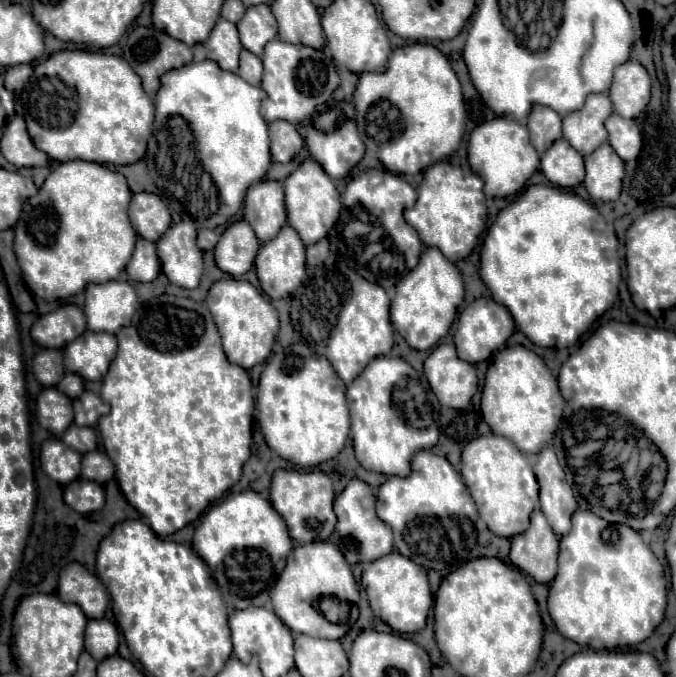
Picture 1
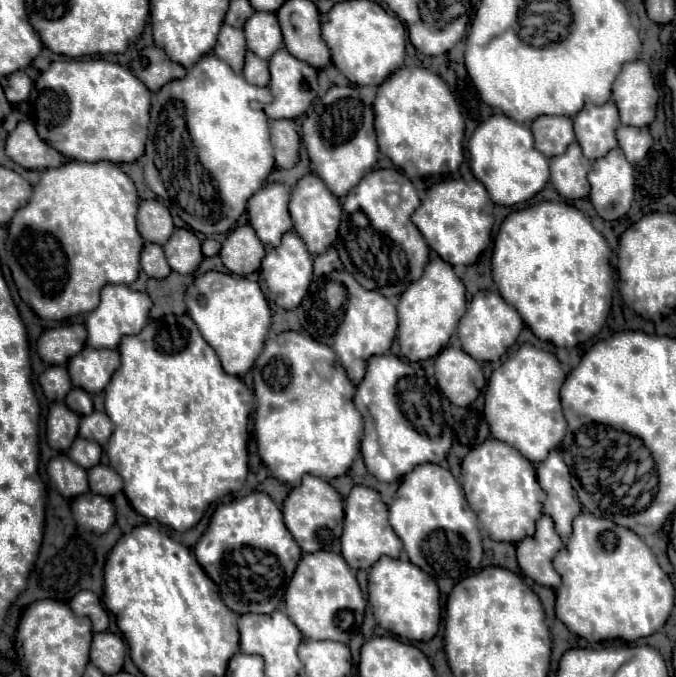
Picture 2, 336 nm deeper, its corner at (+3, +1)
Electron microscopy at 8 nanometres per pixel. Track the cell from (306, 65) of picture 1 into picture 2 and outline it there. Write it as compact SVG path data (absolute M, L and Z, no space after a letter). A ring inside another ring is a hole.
M279 48L273 58L269 60L269 72L271 72L271 82L269 90L273 94L273 102L265 106L265 114L271 120L281 120L281 118L297 118L301 116L311 102L317 96L319 84L317 84L317 70L303 60L297 60L293 54L289 54L285 48Z

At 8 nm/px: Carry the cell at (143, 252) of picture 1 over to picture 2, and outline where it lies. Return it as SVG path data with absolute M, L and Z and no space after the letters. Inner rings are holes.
M147 242L141 252L141 268L151 278L167 278L171 268L163 256L163 248L159 244Z

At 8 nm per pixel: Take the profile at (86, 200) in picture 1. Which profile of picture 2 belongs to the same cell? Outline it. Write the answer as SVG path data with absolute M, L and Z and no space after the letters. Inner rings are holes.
M69 160L59 168L43 170L29 204L19 208L7 226L7 264L21 300L41 318L63 320L91 312L97 306L99 290L105 284L131 284L139 274L139 256L143 248L143 238L135 224L137 206L139 196L135 184L113 162L87 164Z

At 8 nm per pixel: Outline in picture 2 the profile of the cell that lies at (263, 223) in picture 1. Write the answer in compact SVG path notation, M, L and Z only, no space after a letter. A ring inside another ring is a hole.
M267 184L249 198L249 224L265 246L277 246L281 236L293 228L287 204L289 190L285 184Z

